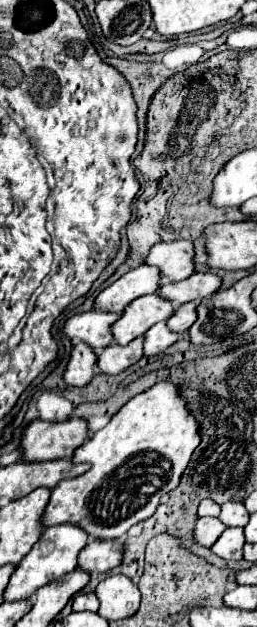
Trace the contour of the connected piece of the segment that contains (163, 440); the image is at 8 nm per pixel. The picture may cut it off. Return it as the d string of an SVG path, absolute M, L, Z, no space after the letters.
M167 381L153 385L123 405L105 429L75 451L73 461L91 463L91 469L75 479L57 483L43 515L43 527L73 523L99 539L125 535L135 523L151 517L159 499L179 485L199 443L199 423L187 411L179 387Z

